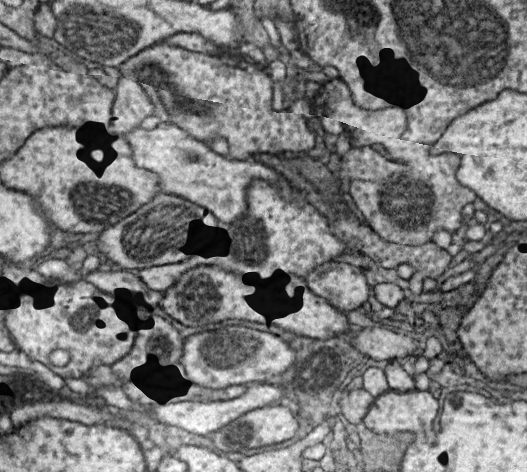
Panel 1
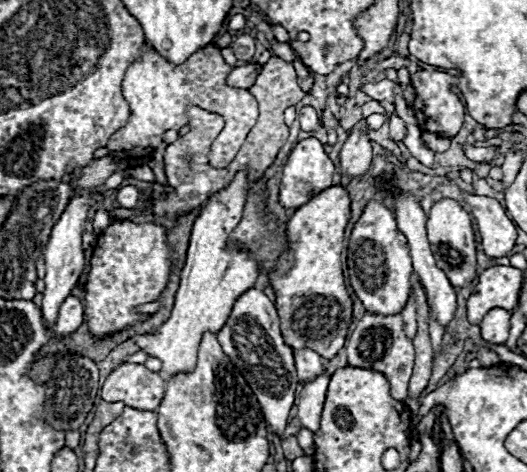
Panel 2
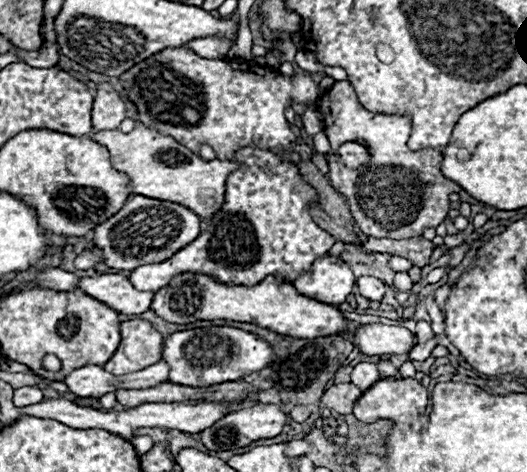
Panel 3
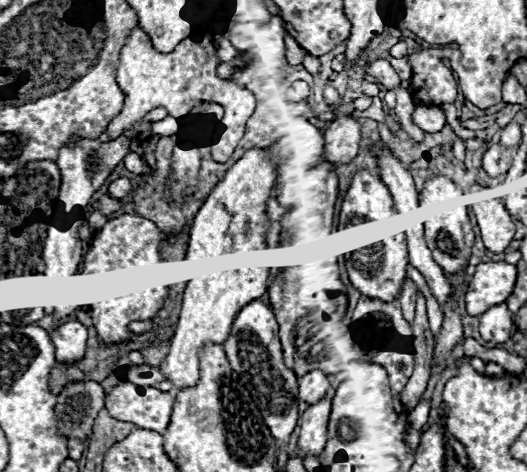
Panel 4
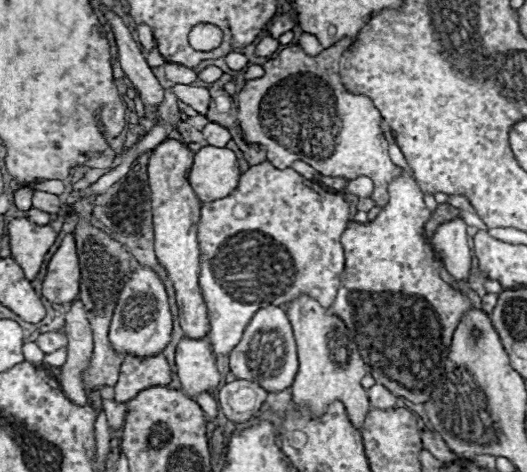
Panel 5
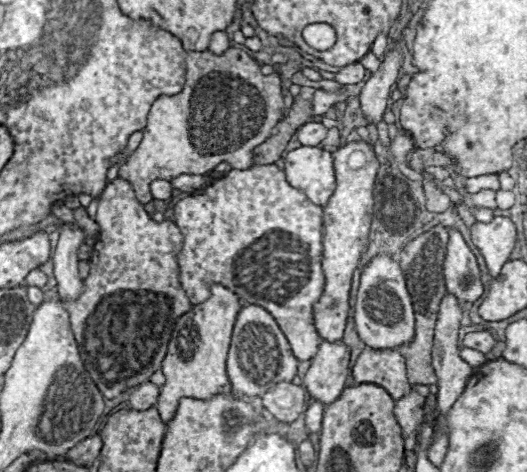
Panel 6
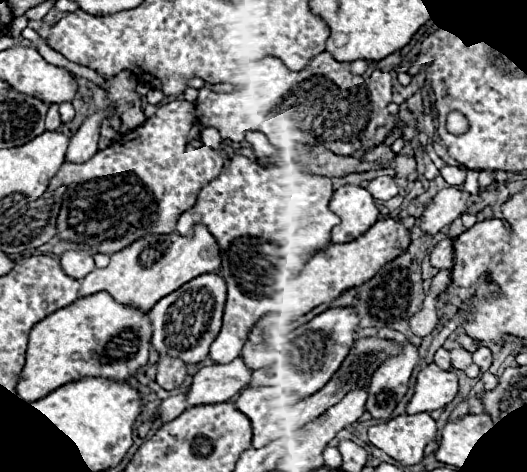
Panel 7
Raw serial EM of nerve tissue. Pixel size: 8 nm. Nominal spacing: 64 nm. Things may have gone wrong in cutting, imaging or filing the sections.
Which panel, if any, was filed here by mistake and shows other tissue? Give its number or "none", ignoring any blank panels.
none

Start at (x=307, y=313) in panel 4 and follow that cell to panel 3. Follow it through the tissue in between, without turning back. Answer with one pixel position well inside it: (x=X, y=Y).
(x=273, y=304)

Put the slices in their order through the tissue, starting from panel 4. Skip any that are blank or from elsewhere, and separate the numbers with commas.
4, 2, 1, 3, 7, 6, 5

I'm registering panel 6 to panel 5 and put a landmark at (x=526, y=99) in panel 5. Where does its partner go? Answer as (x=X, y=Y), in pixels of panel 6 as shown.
(x=0, y=99)

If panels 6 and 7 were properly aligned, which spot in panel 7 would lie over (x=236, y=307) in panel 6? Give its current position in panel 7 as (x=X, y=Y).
(x=206, y=270)

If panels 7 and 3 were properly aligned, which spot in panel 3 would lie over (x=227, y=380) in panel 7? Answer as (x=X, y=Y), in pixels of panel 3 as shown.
(x=130, y=301)

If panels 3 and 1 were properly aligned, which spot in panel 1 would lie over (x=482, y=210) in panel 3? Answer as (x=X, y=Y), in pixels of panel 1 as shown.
(x=498, y=222)

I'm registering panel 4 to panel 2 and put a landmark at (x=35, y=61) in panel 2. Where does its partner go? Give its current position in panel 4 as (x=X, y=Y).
(x=36, y=64)

